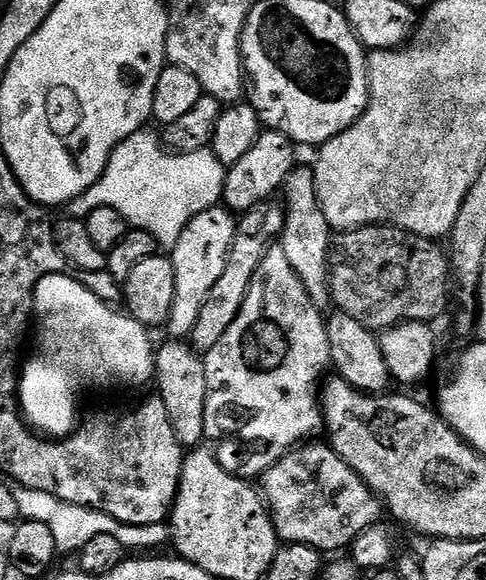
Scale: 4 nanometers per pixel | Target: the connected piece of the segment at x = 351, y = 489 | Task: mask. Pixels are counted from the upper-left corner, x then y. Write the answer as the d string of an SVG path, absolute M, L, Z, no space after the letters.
M305 442L293 448L262 474L262 480L264 480L262 495L268 505L268 511L272 513L272 525L276 528L277 537L286 544L314 546L322 554L340 552L343 548L344 551L351 549L358 534L362 534L373 524L381 523L380 498L374 495L363 478L332 449L331 444L312 443L316 442Z

